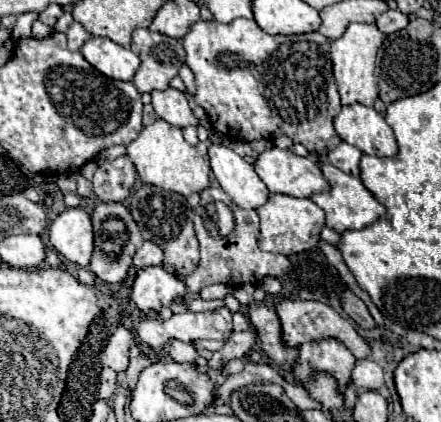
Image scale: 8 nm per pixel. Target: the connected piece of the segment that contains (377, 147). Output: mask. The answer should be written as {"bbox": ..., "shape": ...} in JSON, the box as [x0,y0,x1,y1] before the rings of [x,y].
{"bbox":[334,104,398,158],"shape":[[[364,104],[342,106],[334,118],[334,130],[344,142],[356,146],[364,154],[388,158],[398,150],[394,132],[384,116]]]}

